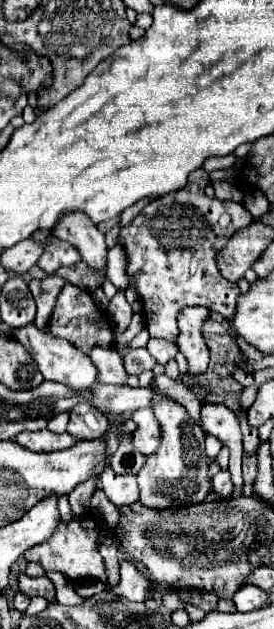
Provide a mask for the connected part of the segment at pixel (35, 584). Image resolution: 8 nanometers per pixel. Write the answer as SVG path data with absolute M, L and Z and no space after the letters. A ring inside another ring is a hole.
M19 572L17 574L17 592L23 592L27 596L43 596L49 602L55 600L55 588L47 576L31 578L25 572Z

